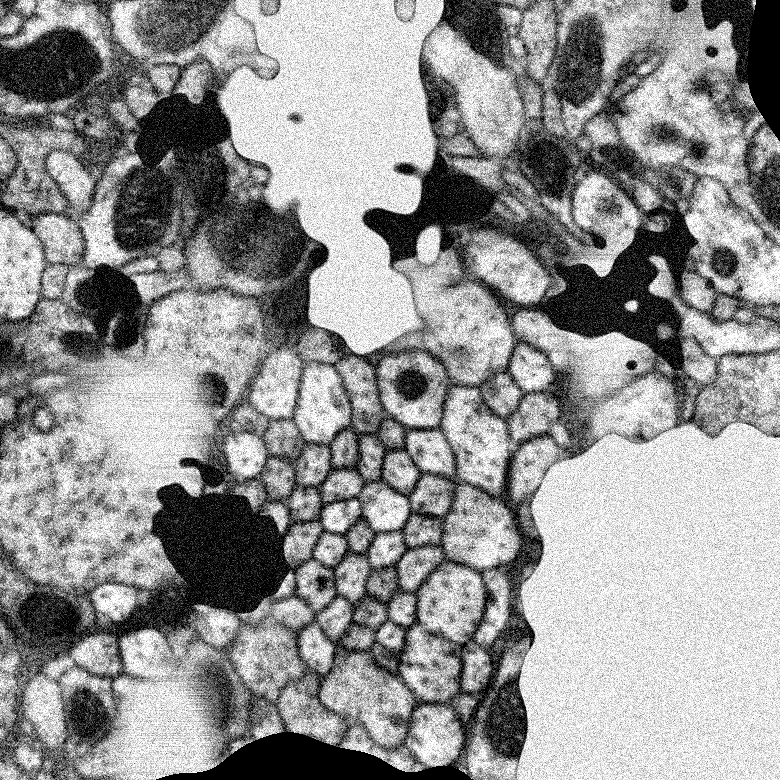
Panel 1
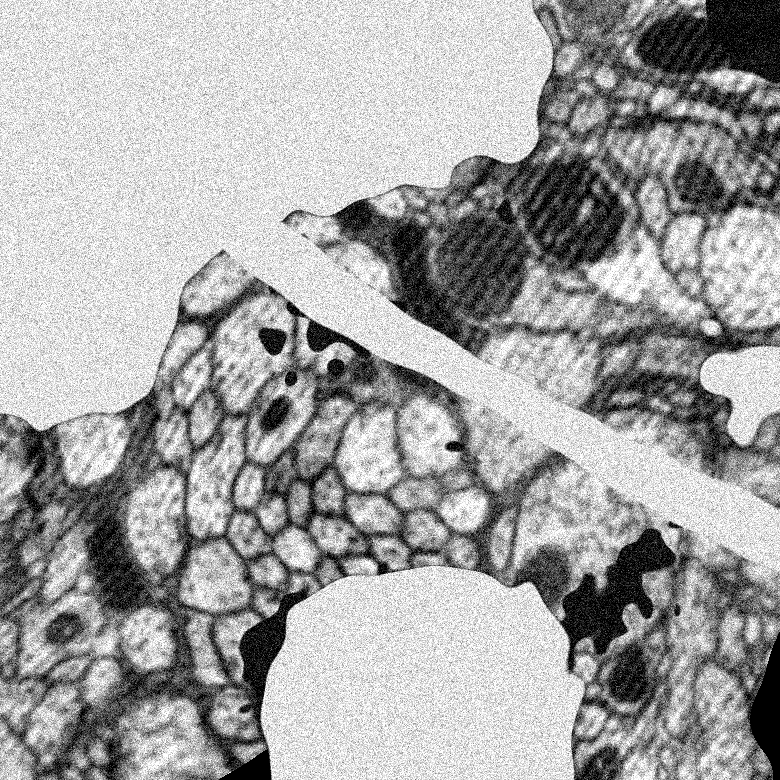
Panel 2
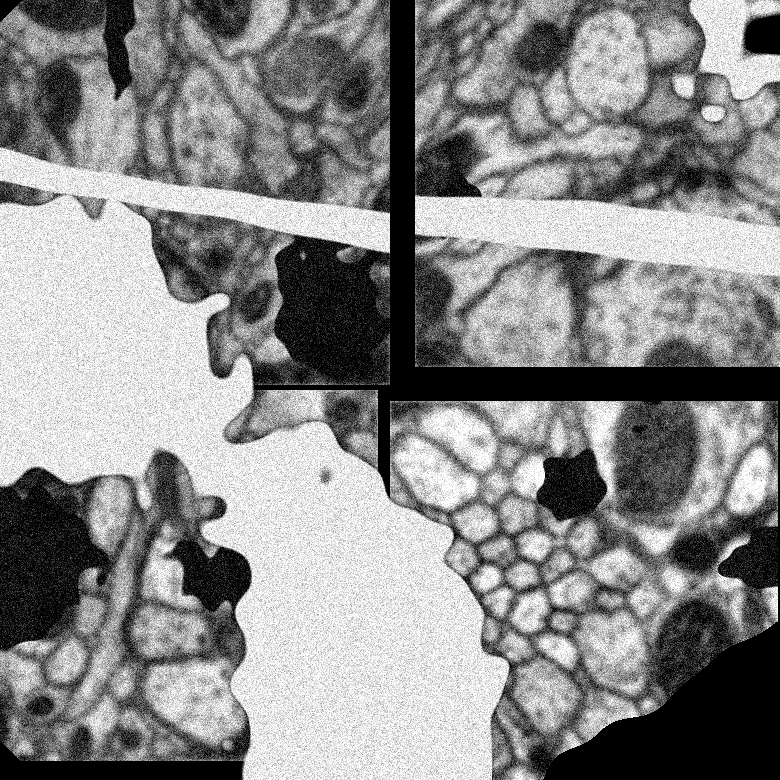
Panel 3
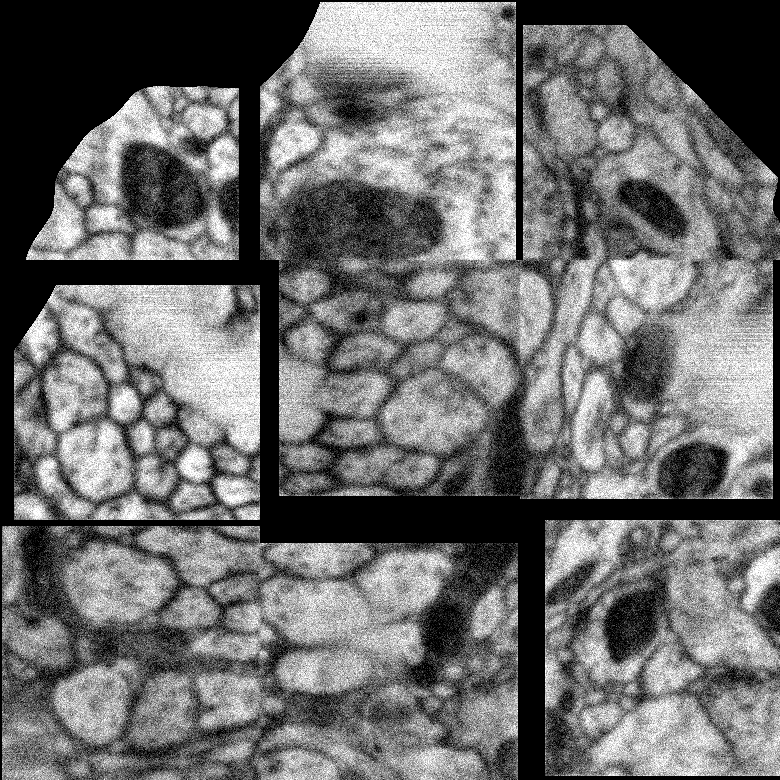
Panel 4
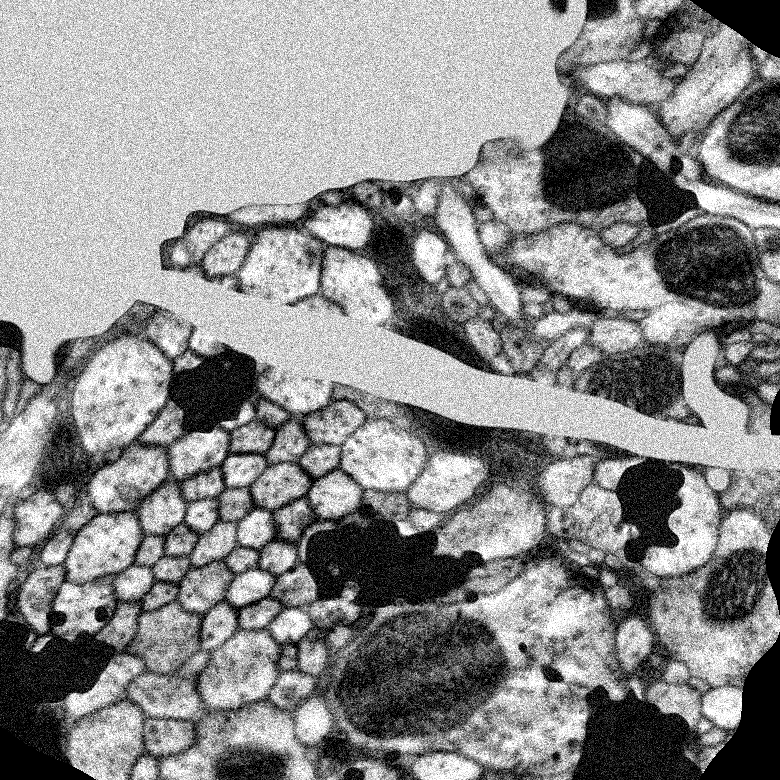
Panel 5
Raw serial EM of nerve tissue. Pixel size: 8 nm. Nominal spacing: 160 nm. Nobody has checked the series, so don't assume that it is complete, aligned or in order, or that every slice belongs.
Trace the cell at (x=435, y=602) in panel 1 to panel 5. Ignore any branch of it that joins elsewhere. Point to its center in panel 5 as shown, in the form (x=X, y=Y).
(x=107, y=546)

